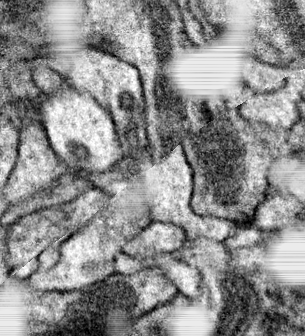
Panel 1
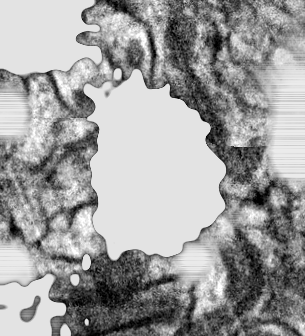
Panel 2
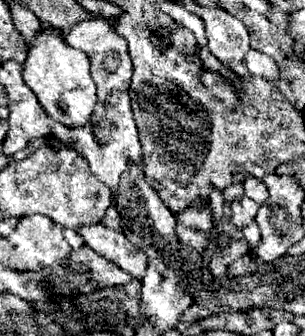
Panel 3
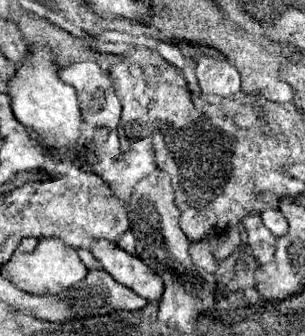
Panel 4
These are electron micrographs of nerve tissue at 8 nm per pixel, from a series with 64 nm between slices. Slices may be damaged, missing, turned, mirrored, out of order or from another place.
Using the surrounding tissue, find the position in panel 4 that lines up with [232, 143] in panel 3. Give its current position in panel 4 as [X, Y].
[252, 171]

